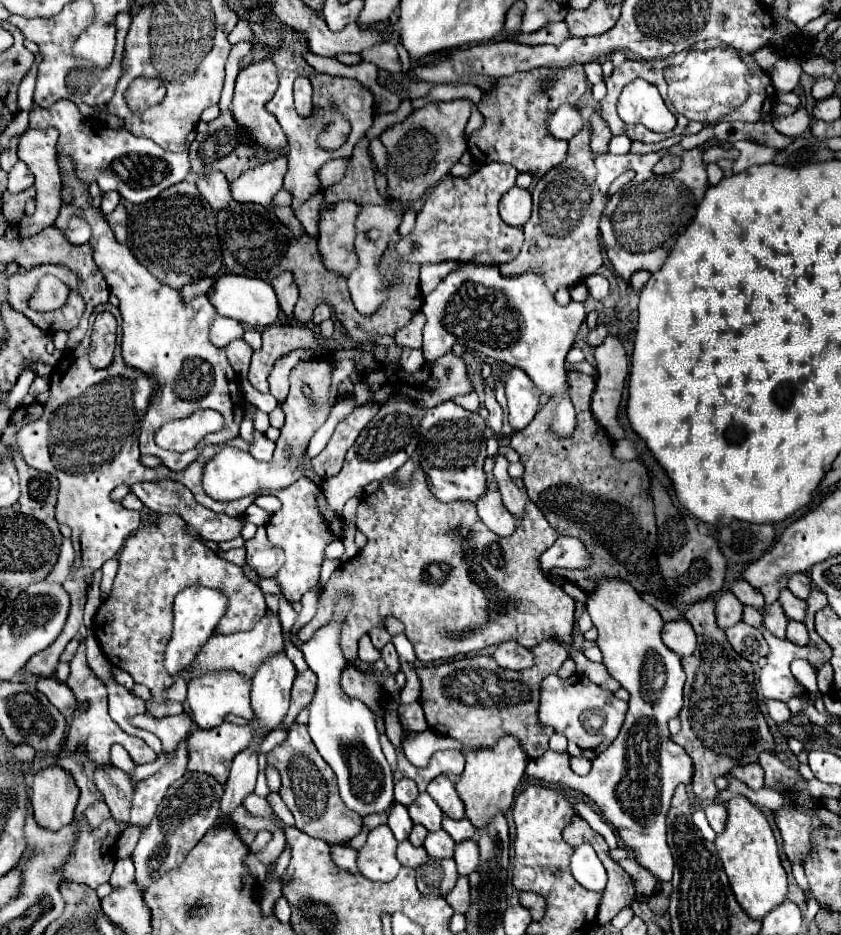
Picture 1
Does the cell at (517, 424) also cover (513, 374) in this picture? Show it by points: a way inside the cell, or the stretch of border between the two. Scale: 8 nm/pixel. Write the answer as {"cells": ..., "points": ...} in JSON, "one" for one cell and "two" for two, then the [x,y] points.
{"cells":"one","points":[[520,399]]}

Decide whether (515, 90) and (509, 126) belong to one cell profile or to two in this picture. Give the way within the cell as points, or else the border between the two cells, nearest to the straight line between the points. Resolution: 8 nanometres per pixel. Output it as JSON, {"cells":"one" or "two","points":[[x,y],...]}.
{"cells":"one","points":[[514,127]]}

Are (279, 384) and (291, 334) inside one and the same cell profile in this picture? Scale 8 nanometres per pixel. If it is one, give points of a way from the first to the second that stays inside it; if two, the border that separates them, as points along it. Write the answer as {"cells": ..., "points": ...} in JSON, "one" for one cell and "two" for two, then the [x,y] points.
{"cells":"two","points":[[270,393],[268,378],[279,359],[296,350],[315,352],[315,359]]}

